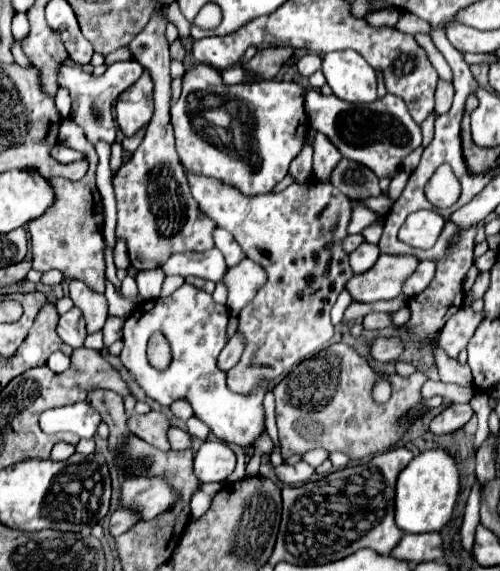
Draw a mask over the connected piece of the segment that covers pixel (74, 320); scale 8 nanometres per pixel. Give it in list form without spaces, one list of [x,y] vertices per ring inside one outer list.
[[[74,307],[66,315],[62,315],[56,331],[58,331],[58,337],[70,347],[82,347],[86,339],[86,323],[80,309]]]

